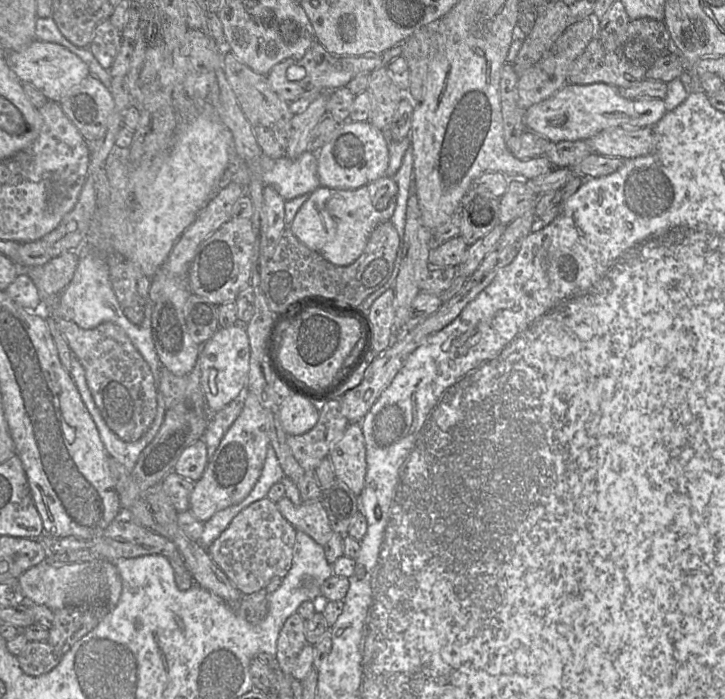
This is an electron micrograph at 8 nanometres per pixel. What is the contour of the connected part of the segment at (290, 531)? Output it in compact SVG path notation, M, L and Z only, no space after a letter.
M268 497L240 511L229 526L209 546L207 552L243 595L257 592L275 578L284 578L292 566L297 530Z

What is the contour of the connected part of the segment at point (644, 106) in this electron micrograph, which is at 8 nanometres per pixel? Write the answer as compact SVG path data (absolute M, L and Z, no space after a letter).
M605 83L565 84L551 97L532 105L524 111L527 130L542 135L549 141L588 140L611 127L654 127L665 115L662 99L630 100L620 95L619 89Z

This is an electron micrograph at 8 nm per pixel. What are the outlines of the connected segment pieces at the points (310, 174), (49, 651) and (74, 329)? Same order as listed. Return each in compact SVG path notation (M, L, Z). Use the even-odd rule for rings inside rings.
M305 151L298 158L283 156L272 159L264 153L261 158L262 179L285 199L286 226L294 220L310 194L321 186L318 177L318 152Z
M34 641L28 642L17 659L25 674L36 677L55 668L63 655L47 641Z
M54 318L70 349L83 366L87 385L109 428L122 441L134 442L140 439L157 412L158 388L149 364L125 331L115 323L103 322L95 328L83 329L72 320Z

